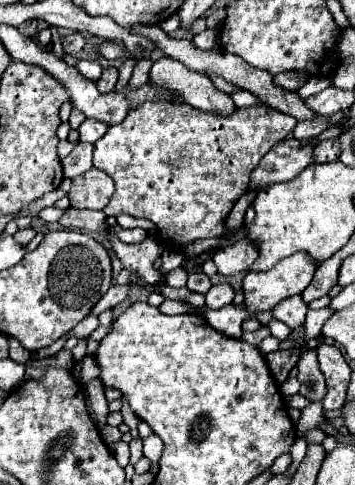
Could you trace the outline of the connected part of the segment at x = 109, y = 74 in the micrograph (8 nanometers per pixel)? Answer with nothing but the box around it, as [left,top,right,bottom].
[96,69,118,93]

